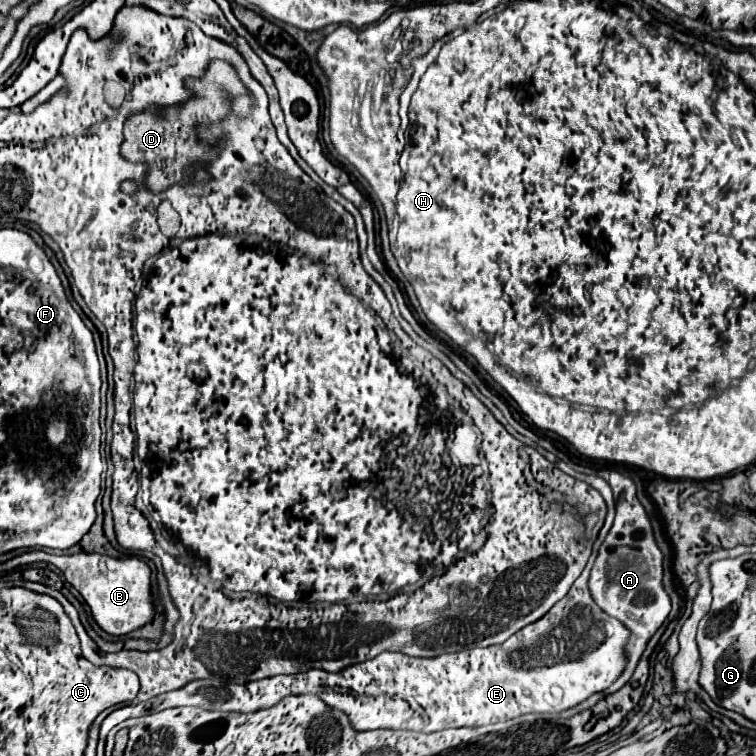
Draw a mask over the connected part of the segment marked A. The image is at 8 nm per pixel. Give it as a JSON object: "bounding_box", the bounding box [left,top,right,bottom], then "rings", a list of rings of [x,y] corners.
{"bounding_box":[560,471,670,717],"rings":[[[610,471],[610,475],[606,475],[604,479],[608,479],[608,483],[614,491],[614,497],[616,497],[616,519],[614,519],[614,525],[612,525],[606,541],[600,545],[598,557],[596,557],[594,567],[590,571],[588,589],[590,589],[594,603],[600,609],[604,609],[604,613],[608,613],[610,617],[616,617],[618,621],[622,621],[622,625],[630,631],[630,639],[626,645],[628,647],[626,649],[626,653],[628,653],[626,667],[624,667],[622,675],[608,689],[594,693],[580,705],[560,713],[560,717],[570,717],[572,713],[580,713],[580,711],[592,707],[596,701],[604,699],[606,695],[624,687],[624,683],[632,677],[634,667],[636,667],[642,651],[646,649],[648,639],[656,633],[656,629],[664,623],[664,619],[670,613],[670,597],[662,589],[662,559],[664,557],[654,541],[646,511],[640,505],[640,501],[636,499],[634,481],[630,477],[620,475],[618,471]]]}

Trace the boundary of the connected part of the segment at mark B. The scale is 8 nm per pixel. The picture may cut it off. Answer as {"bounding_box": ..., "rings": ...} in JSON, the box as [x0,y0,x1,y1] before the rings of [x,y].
{"bounding_box":[4,551,154,637],"rings":[[[28,551],[4,563],[4,571],[13,571],[30,563],[52,563],[56,565],[66,581],[78,589],[84,601],[90,605],[92,617],[102,631],[120,637],[140,629],[154,617],[154,605],[150,595],[150,567],[136,556],[108,557],[98,553],[74,553],[74,555],[48,555],[44,551]]]}

